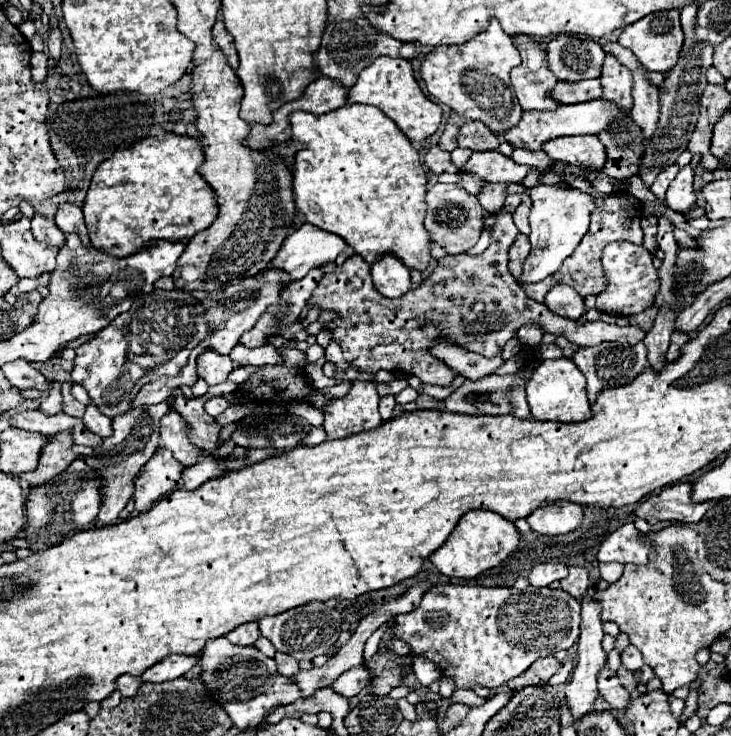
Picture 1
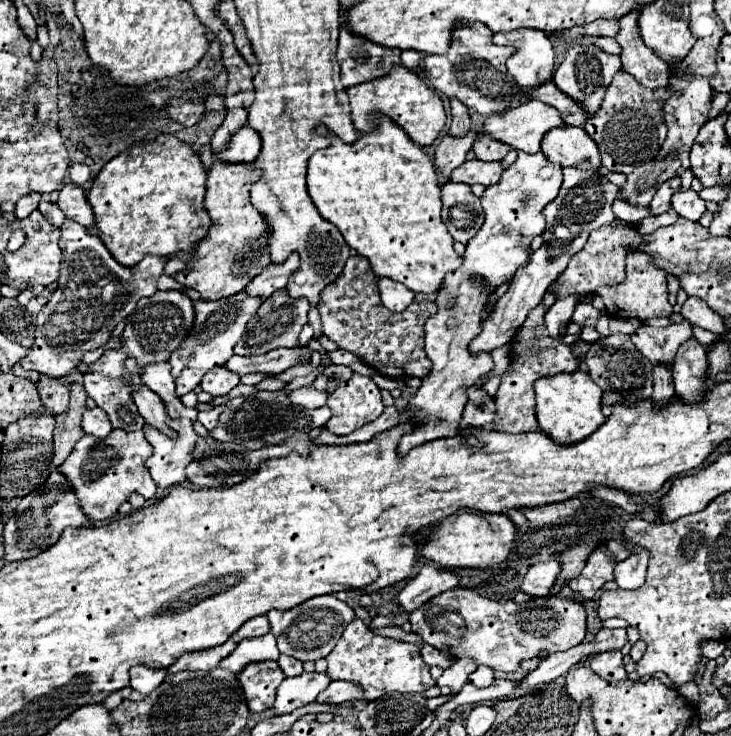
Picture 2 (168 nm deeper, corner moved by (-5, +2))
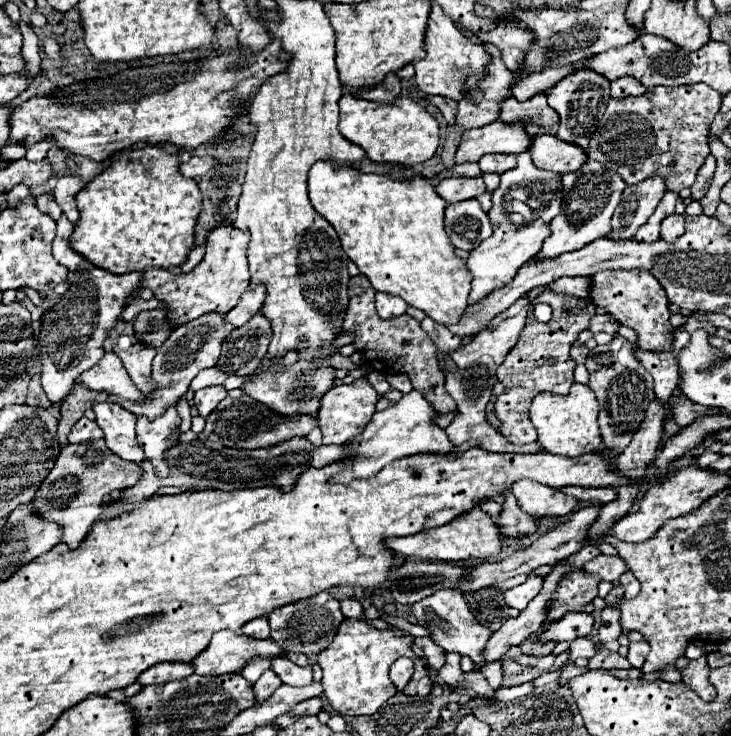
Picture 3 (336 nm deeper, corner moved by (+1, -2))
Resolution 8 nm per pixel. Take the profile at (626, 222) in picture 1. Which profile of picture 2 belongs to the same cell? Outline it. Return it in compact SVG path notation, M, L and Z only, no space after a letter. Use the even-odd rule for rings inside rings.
M603 226L595 232L591 232L585 248L581 252L577 252L567 270L551 284L551 288L555 288L557 298L569 296L569 294L595 294L599 286L605 284L619 284L625 280L625 256L627 256L627 248L631 246L639 246L641 244L641 234L633 228L625 228L625 226Z

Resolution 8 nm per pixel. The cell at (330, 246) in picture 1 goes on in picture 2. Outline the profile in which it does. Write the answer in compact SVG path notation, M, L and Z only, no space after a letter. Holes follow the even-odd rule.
M291 254L285 264L269 264L259 276L255 276L247 284L245 292L249 296L259 296L261 300L267 300L275 290L281 290L287 286L287 280L297 270L297 266L299 266L297 254Z

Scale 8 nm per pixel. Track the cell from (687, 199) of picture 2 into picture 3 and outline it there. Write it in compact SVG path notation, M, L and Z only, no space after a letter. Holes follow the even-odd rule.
M685 214L665 216L665 220L661 222L661 238L663 240L677 240L677 236L681 236L681 232L683 232L683 222L685 222Z

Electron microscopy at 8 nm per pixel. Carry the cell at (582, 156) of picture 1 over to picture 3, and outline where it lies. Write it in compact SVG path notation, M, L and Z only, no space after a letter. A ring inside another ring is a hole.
M535 136L533 148L529 148L533 164L541 170L553 170L557 174L575 172L587 160L583 148L569 144L557 136Z

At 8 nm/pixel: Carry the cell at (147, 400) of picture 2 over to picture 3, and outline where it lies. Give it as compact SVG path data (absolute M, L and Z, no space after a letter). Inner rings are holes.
M105 352L105 356L93 368L83 372L79 376L79 380L83 386L87 386L91 390L107 392L109 396L119 396L119 398L131 400L135 404L141 404L145 400L143 392L137 390L137 386L129 378L127 370L123 368L121 360L113 352Z

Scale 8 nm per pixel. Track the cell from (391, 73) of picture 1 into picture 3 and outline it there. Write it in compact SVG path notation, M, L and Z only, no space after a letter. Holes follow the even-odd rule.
M345 94L339 100L339 108L341 108L341 118L339 118L341 134L353 144L359 144L367 152L367 158L373 162L417 166L429 160L439 146L437 118L421 102L409 96L397 96L395 102L381 104L355 98L353 94Z

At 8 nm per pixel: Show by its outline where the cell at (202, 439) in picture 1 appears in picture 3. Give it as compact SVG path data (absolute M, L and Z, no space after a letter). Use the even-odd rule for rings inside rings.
M119 320L117 326L109 330L109 336L107 336L103 348L115 352L121 358L121 362L123 362L125 370L129 372L131 380L135 382L135 386L143 394L151 396L155 392L155 384L153 384L153 376L151 376L151 362L153 362L157 350L145 348L143 344L139 344L137 338L129 336L129 334L117 334L117 330L131 330L131 324Z

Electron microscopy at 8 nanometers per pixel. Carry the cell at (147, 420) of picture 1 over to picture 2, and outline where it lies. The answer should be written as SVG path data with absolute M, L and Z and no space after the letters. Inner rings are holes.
M113 430L107 438L95 438L85 434L59 466L59 472L67 478L71 490L79 500L79 508L91 522L109 520L117 514L117 508L135 492L147 476L147 458L151 456L151 444L145 440L143 430L123 432Z

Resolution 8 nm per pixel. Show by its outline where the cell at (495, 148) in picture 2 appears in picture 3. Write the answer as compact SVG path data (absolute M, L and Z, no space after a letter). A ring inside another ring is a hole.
M485 154L479 158L479 168L483 172L505 172L515 166L515 156L513 154Z

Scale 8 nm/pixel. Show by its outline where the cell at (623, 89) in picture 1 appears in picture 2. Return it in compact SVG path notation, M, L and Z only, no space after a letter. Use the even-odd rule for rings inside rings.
M617 72L611 86L607 88L607 96L603 100L603 106L599 114L583 126L585 132L595 140L603 166L609 172L621 172L631 174L639 164L647 164L647 160L655 158L655 152L663 146L663 140L667 136L667 126L663 120L663 98L661 94L655 96L651 88L639 86L633 76L627 72Z

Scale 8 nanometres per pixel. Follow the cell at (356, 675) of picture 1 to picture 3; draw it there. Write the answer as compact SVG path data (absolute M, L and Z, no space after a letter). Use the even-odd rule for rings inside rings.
M311 698L305 700L301 704L297 704L297 708L293 708L293 716L317 716L323 710L323 698Z

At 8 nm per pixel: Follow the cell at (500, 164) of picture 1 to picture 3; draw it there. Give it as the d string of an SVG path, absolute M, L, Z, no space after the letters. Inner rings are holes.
M449 176L449 178L443 178L435 190L439 192L439 196L441 196L443 200L457 202L457 200L475 198L475 196L487 192L487 186L485 186L485 182L483 182L481 176L479 176L479 178Z

